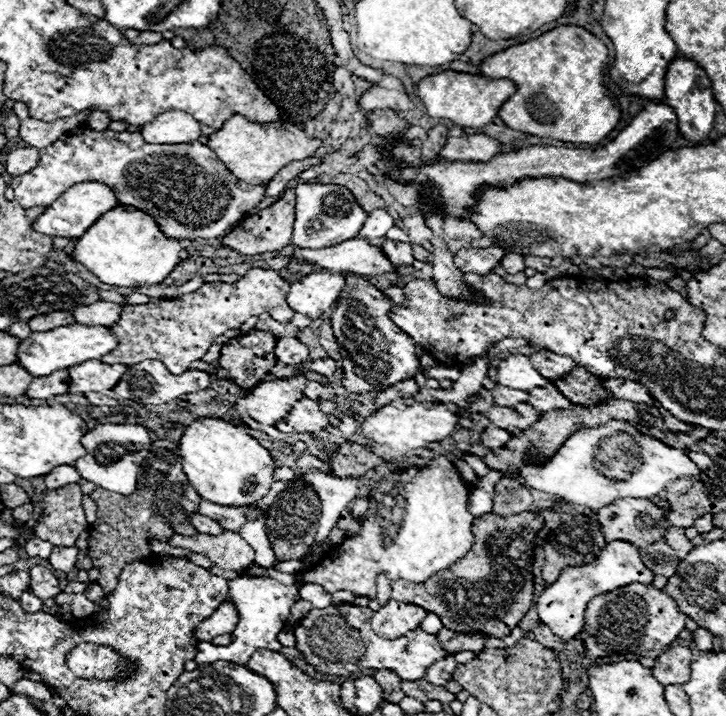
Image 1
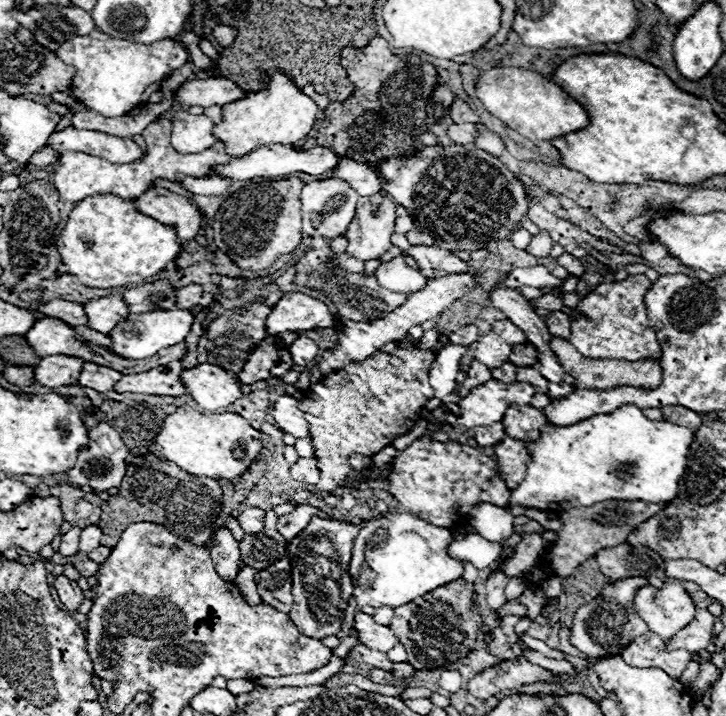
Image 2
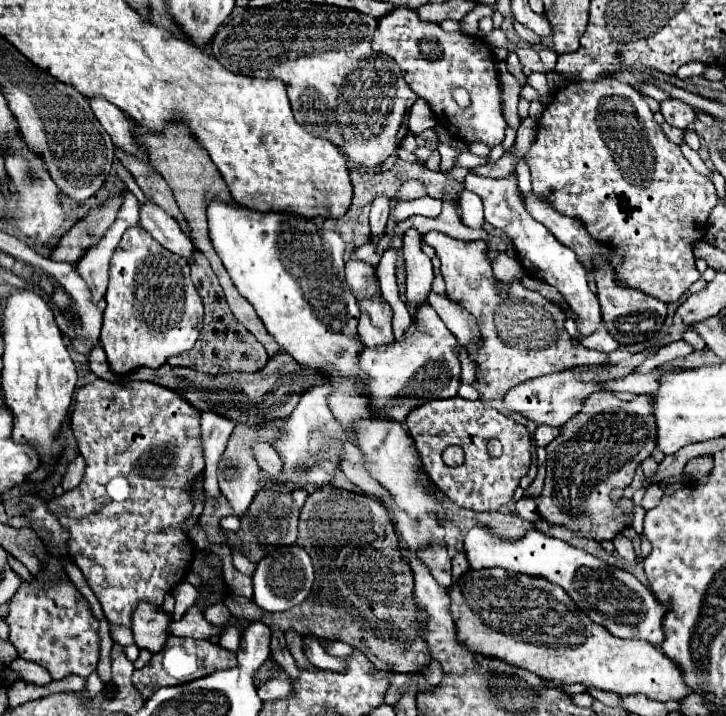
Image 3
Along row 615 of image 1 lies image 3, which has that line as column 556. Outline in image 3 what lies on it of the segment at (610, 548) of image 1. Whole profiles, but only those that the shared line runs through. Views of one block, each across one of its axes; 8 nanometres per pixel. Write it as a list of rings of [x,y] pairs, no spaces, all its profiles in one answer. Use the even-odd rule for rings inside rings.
[[[476,524],[464,538],[464,550],[472,570],[498,566],[516,574],[542,576],[548,582],[562,586],[592,622],[602,624],[618,638],[638,638],[654,646],[664,640],[662,616],[666,610],[660,606],[656,596],[632,574],[604,564],[582,548],[574,548],[572,544],[546,536],[538,530],[530,530],[522,538],[502,538],[494,534],[486,524]]]

